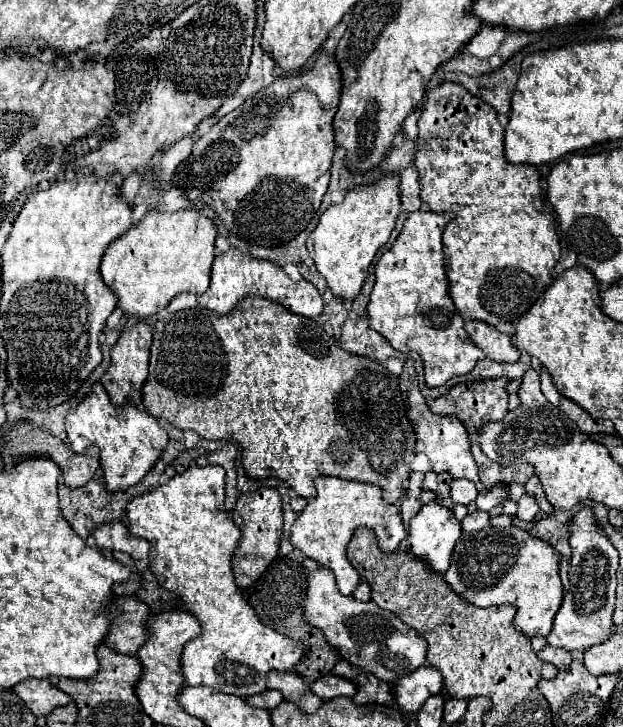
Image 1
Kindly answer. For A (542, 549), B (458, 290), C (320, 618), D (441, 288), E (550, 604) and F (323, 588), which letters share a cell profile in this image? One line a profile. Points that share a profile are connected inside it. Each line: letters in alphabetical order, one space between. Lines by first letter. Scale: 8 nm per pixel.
A E
B
C F
D

